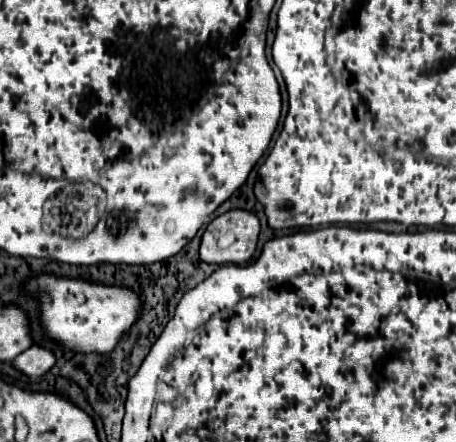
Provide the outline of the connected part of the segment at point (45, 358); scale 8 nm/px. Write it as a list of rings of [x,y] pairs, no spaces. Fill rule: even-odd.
[[[31,345],[27,351],[15,357],[13,365],[29,377],[39,377],[55,365],[55,353],[43,345]]]

